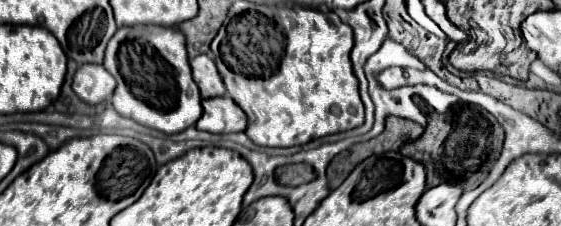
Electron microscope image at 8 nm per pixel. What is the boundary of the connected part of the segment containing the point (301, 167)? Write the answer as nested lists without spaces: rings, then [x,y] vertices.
[[[289,164],[289,166],[281,166],[275,172],[277,182],[285,184],[285,186],[299,186],[299,184],[307,184],[315,178],[315,172],[309,164]]]

